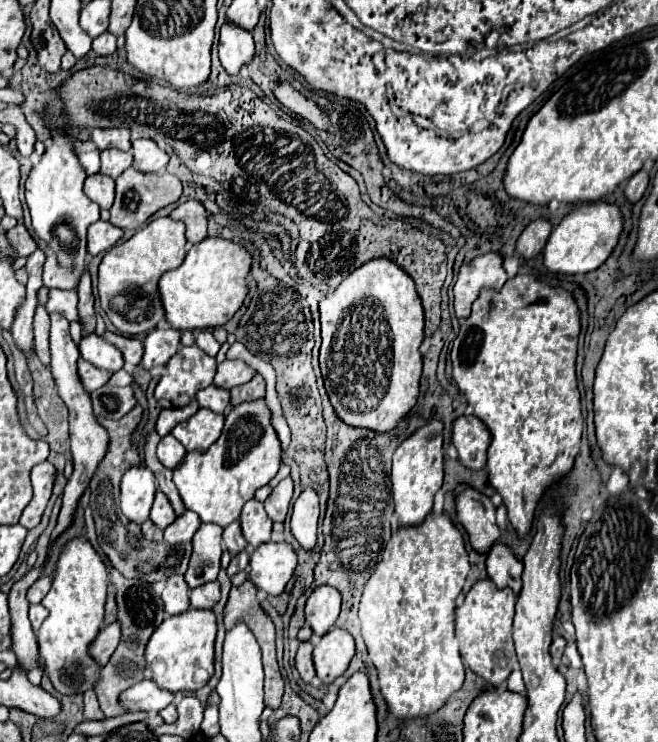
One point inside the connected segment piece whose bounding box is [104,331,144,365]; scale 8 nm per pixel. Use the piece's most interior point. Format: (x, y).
(131, 348)

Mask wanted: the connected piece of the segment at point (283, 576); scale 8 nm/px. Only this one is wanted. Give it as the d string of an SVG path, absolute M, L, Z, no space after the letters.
M262 543L250 557L248 579L268 595L280 595L296 569L296 553L288 543Z

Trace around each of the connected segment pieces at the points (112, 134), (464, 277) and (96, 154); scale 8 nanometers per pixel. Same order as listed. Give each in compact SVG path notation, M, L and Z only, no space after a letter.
M94 129L92 141L100 151L118 147L122 151L130 149L130 131L128 129Z
M486 253L462 265L458 273L458 281L454 285L456 317L466 319L480 291L482 289L502 289L506 279L508 275L502 267L502 257L498 253Z
M94 149L94 151L88 151L88 153L78 153L78 161L88 175L94 175L100 169L100 151Z

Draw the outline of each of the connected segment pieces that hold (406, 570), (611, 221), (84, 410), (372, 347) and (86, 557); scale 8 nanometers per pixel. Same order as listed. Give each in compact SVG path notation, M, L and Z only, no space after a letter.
M430 513L418 527L400 527L392 533L386 545L384 559L378 563L374 575L364 585L360 601L362 637L368 647L368 655L378 669L378 683L388 705L388 713L394 719L428 717L442 709L446 701L464 685L464 663L454 639L454 609L456 600L464 593L466 575L470 571L468 553L460 531L446 515Z
M602 201L582 205L570 215L566 215L562 223L552 231L544 247L544 265L548 271L564 273L564 275L594 271L612 253L620 231L622 231L622 213L618 211L616 205Z
M52 313L50 315L50 321L52 321L52 327L50 327L50 351L52 351L52 361L50 361L50 371L56 379L56 385L60 389L60 397L62 401L66 403L68 411L70 411L70 451L72 451L72 459L74 459L74 473L72 477L68 479L66 483L66 489L64 489L64 503L62 503L62 509L60 509L60 515L58 515L58 525L56 529L52 531L52 539L58 537L72 521L72 513L74 513L74 507L82 495L82 491L88 487L88 481L98 465L98 461L104 457L106 453L106 445L108 445L108 433L106 429L96 421L94 413L92 413L92 403L90 403L90 395L82 389L82 383L78 379L78 373L76 373L76 361L80 357L80 351L78 351L78 345L72 341L70 337L70 331L68 331L68 321L58 315L58 313Z
M374 259L364 263L362 267L358 267L354 273L350 273L332 295L328 295L326 299L320 301L320 323L322 323L322 347L320 347L320 369L322 369L322 377L324 377L324 387L326 393L330 397L330 403L334 407L334 411L338 413L338 417L352 427L364 427L368 431L374 433L390 433L402 419L404 415L416 405L418 399L418 381L420 381L420 373L422 373L422 355L420 355L420 345L424 341L424 313L422 313L422 303L420 297L414 289L414 281L392 261L388 259Z
M84 535L70 539L56 561L54 581L48 595L42 599L42 605L50 611L38 631L40 645L40 663L48 673L52 685L60 693L84 693L92 689L98 679L98 665L88 655L88 645L96 639L106 603L108 571L100 555L88 543Z

